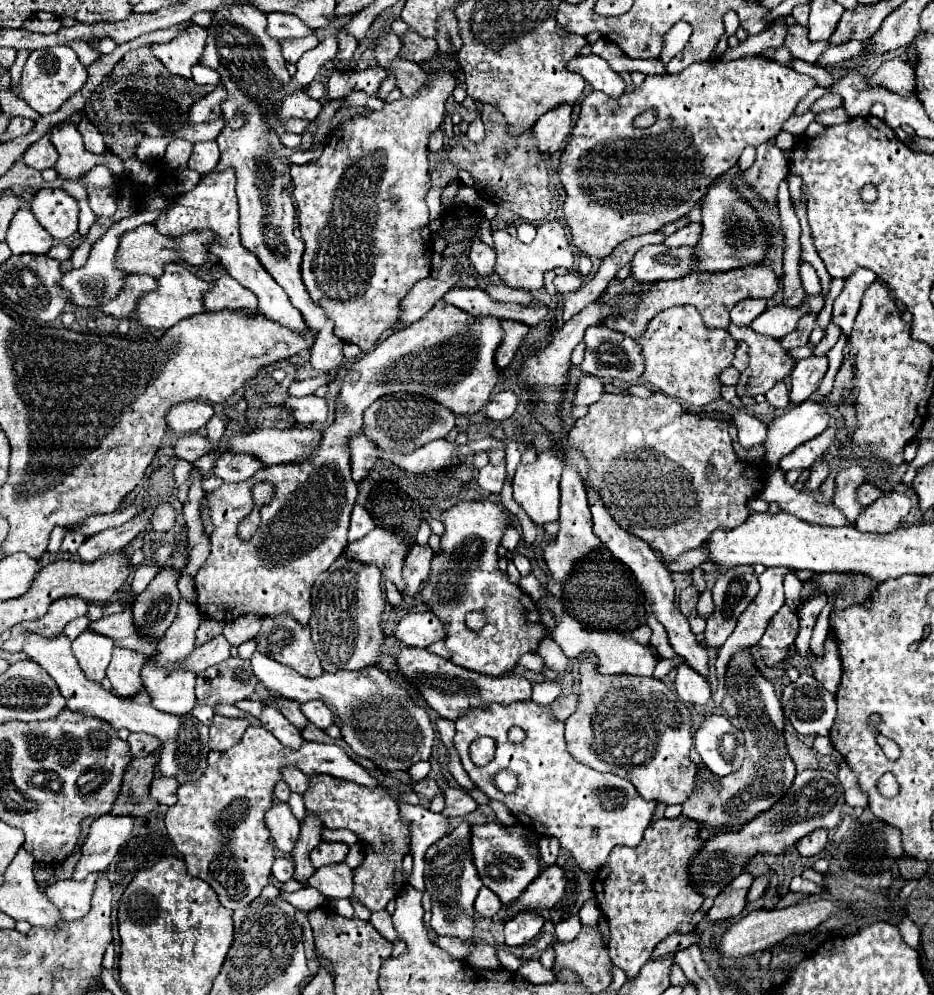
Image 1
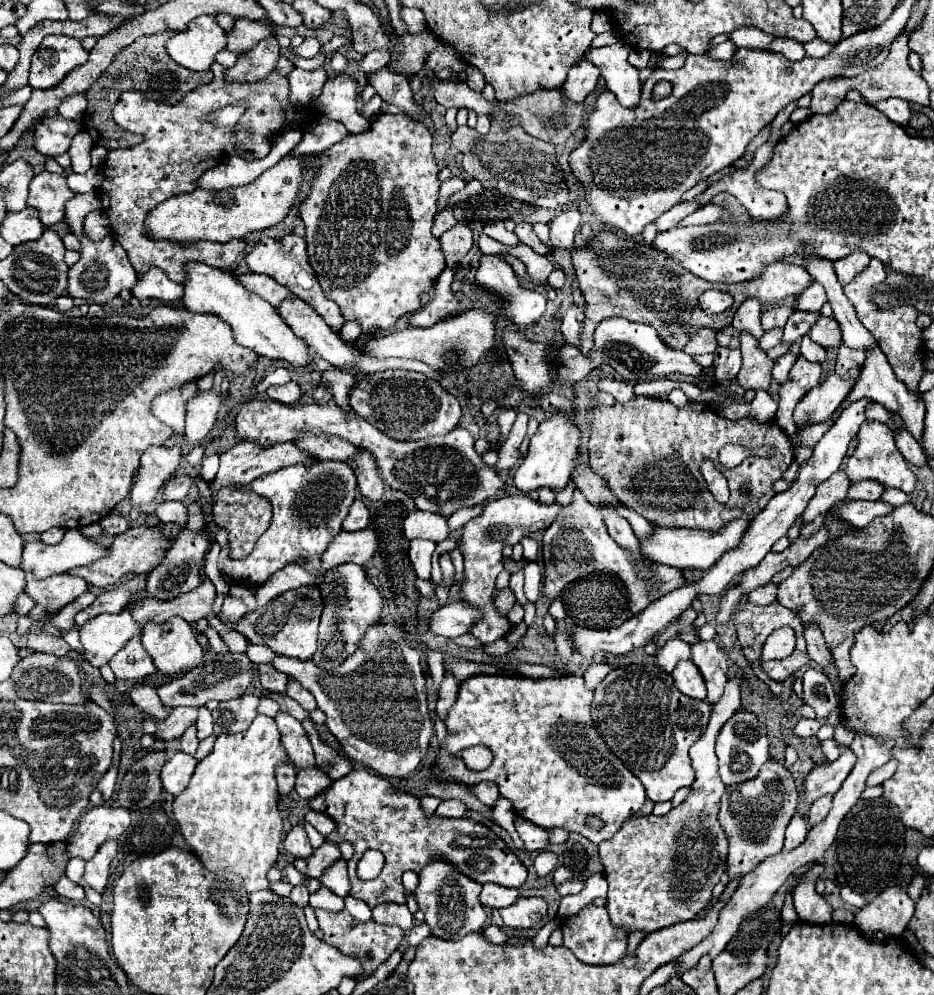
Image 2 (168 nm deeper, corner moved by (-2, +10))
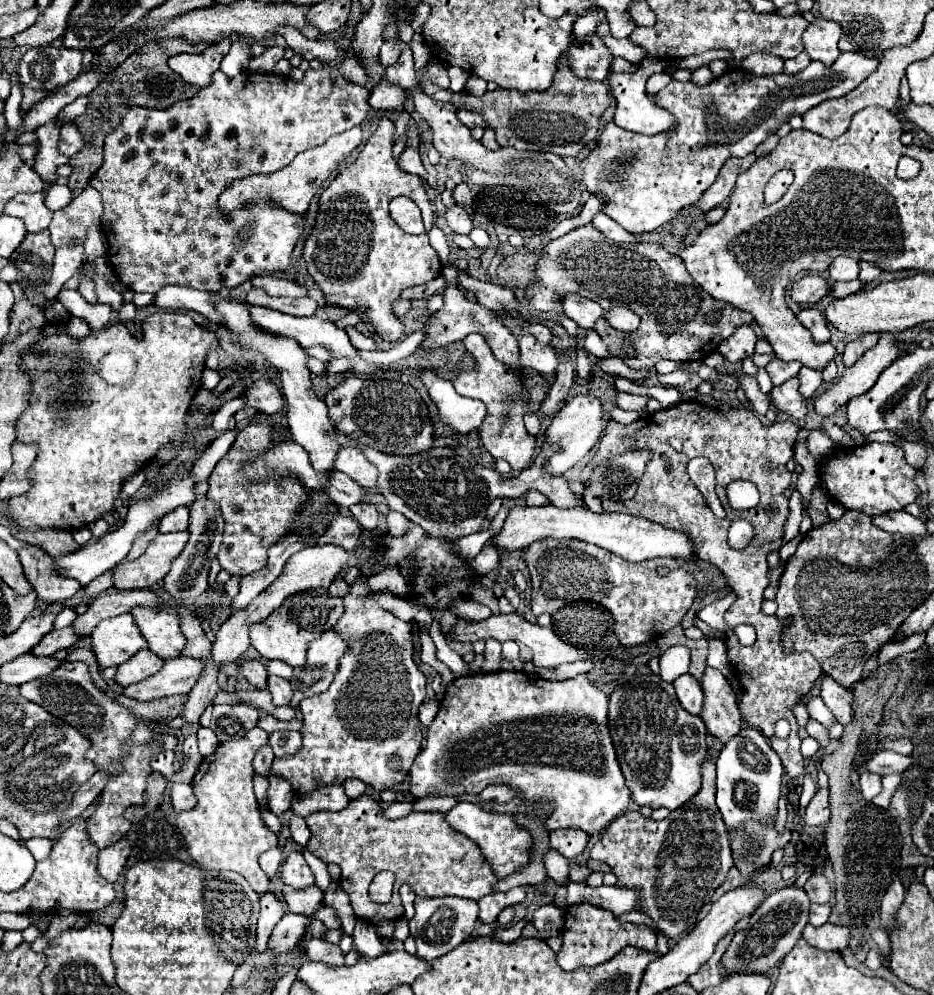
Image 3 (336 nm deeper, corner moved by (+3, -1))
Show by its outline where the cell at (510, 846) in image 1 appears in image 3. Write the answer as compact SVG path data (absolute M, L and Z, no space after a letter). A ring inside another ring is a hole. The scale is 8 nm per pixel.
M363 794L339 812L317 812L307 816L305 822L311 830L311 840L307 844L309 852L327 864L335 862L341 866L343 876L339 884L349 894L355 916L369 920L371 924L403 916L403 904L397 894L403 882L423 898L461 896L469 900L493 894L499 882L497 876L493 876L493 868L485 864L477 842L453 830L439 812L411 812L405 818L389 820L383 816L379 802ZM383 870L395 874L393 898L389 904L375 904L369 898L369 884Z

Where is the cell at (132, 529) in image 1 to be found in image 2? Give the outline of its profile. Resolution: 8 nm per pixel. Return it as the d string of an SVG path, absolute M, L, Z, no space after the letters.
M182 475L178 479L168 479L168 483L162 487L166 501L184 501L188 491L192 487L192 481L188 475Z

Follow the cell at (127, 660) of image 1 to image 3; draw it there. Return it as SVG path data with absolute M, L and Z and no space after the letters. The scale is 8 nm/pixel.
M145 648L141 652L137 652L135 656L131 656L125 664L121 664L117 668L117 674L113 680L115 680L115 684L125 688L129 684L137 684L143 678L155 674L161 666L163 666L163 660Z

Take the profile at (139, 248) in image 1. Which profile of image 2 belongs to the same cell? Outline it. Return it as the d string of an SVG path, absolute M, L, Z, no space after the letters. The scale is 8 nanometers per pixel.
M286 155L274 167L266 169L258 179L252 183L232 187L234 205L218 205L214 189L196 189L194 193L174 195L162 201L156 209L150 211L146 221L146 229L152 237L162 237L170 241L194 243L198 239L212 239L218 243L226 243L234 237L244 237L250 231L266 229L280 223L296 203L300 193L304 173L304 157L302 155Z

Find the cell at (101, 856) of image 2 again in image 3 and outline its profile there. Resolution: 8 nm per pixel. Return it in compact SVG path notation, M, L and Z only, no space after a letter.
M119 840L117 844L109 846L109 848L103 848L99 852L99 864L97 864L97 872L109 880L109 882L115 882L117 876L121 874L123 866L125 866L125 860L131 852L131 844L127 840Z

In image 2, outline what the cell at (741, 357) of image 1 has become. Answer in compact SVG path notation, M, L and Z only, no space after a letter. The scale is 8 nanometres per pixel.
M718 345L718 349L714 351L714 381L720 383L734 379L738 371L740 371L740 351Z

